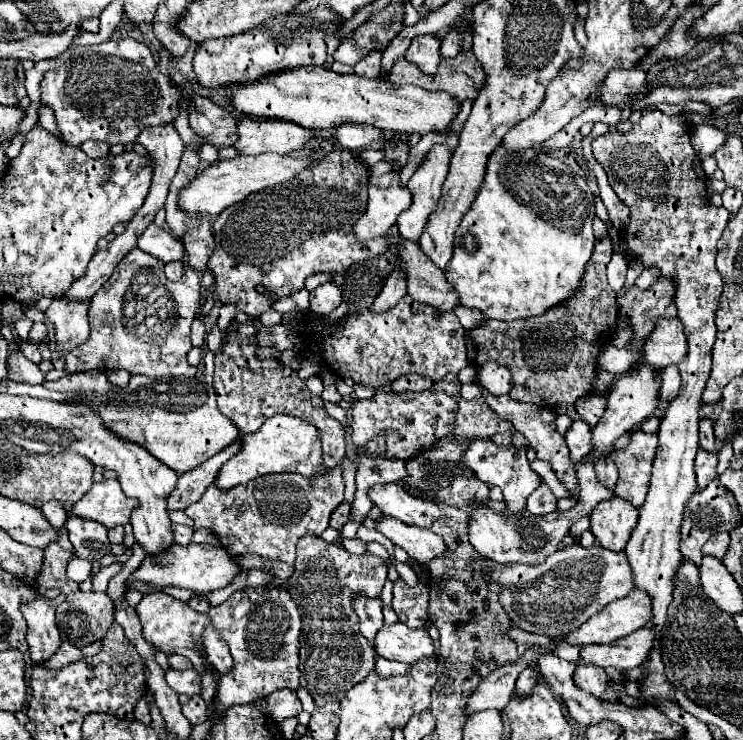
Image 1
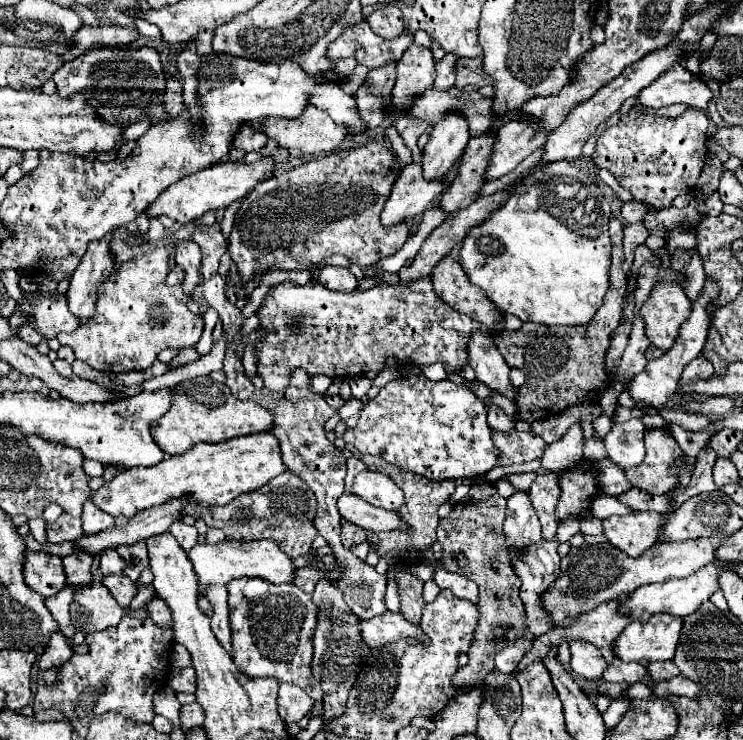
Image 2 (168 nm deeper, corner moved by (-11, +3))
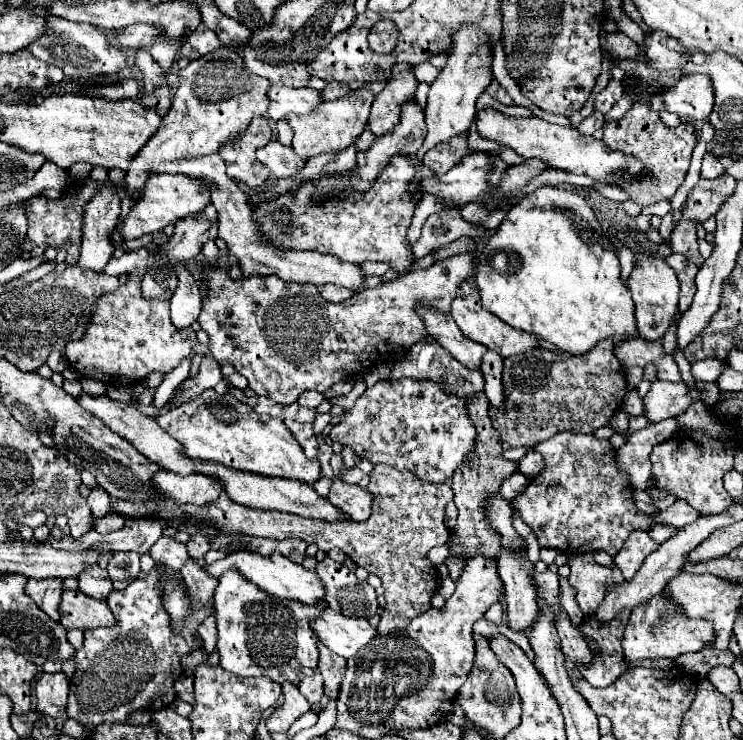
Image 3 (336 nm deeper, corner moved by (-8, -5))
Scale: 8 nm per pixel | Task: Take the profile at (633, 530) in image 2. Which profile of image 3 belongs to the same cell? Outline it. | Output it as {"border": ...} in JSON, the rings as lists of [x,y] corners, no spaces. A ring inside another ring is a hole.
{"border":[[[636,531],[628,537],[628,543],[624,543],[624,547],[618,551],[618,555],[614,557],[614,565],[622,571],[622,575],[626,579],[632,579],[636,575],[636,571],[640,569],[642,561],[656,551],[660,545],[656,541],[652,541],[648,537],[648,533],[644,531]]]}

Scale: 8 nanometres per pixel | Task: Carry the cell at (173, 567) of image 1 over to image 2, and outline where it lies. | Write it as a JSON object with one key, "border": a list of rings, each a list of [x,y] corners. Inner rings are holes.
{"border":[[[221,541],[215,545],[195,545],[191,551],[191,561],[201,585],[227,585],[239,577],[259,577],[269,583],[291,583],[293,565],[291,559],[273,541]]]}

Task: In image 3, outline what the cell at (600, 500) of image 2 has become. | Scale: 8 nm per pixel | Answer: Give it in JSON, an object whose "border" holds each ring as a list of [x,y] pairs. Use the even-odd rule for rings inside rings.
{"border":[[[678,499],[674,505],[668,507],[668,511],[660,511],[658,515],[654,515],[652,523],[668,523],[668,525],[680,529],[680,527],[696,521],[698,517],[700,517],[700,513],[694,511],[692,505],[688,505],[686,501]]]}

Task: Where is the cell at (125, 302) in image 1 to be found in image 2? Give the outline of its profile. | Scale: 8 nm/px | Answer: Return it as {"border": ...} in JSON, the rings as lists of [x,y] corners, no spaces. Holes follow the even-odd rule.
{"border":[[[207,213],[195,223],[187,223],[181,231],[171,233],[163,241],[145,241],[137,247],[127,247],[125,241],[115,239],[111,251],[117,257],[117,269],[107,283],[99,289],[99,305],[95,307],[95,319],[89,327],[79,327],[72,333],[61,332],[57,335],[61,345],[69,345],[75,351],[75,357],[99,371],[123,373],[123,371],[141,371],[149,369],[157,355],[167,347],[195,347],[203,333],[203,317],[193,313],[187,303],[191,295],[183,291],[181,285],[165,285],[169,269],[175,265],[175,241],[189,239],[195,225],[213,225],[215,215]]]}

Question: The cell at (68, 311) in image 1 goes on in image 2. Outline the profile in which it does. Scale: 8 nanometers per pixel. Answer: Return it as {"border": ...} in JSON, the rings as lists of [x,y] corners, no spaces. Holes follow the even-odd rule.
{"border":[[[107,235],[107,239],[101,239],[99,243],[89,243],[87,255],[81,259],[79,267],[75,269],[69,281],[67,305],[69,311],[75,317],[79,317],[81,325],[93,319],[97,305],[97,291],[111,275],[113,261],[111,261],[109,243],[111,243],[111,235]]]}

